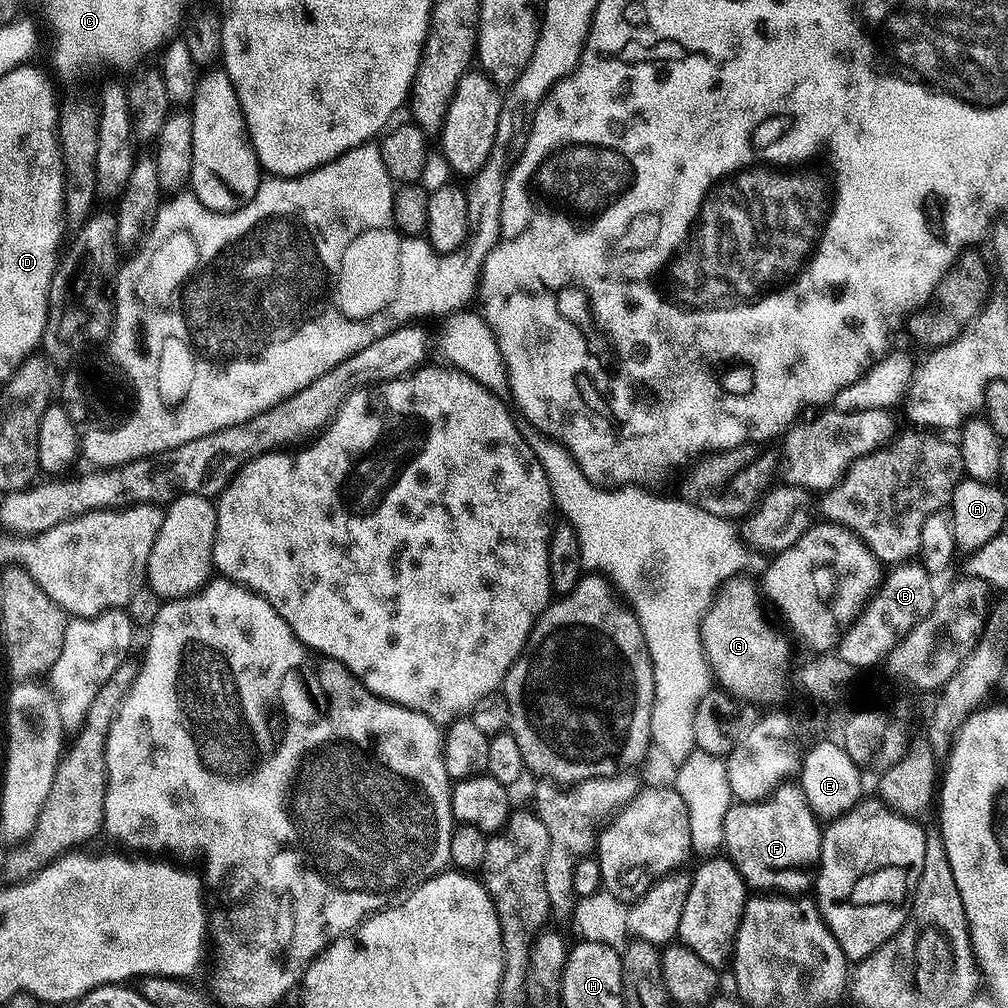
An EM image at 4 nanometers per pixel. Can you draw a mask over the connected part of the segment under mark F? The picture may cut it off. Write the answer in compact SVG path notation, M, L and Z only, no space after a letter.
M785 782L764 800L732 803L726 810L723 851L749 889L799 897L816 883L821 835L821 821L810 810L799 783Z

